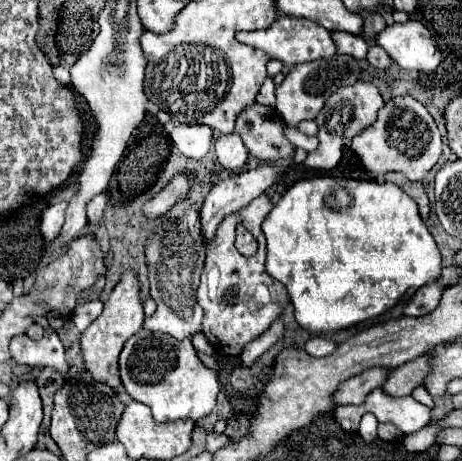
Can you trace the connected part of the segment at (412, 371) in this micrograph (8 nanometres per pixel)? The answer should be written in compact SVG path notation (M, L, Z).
M428 354L420 356L404 366L394 368L382 388L390 396L408 396L416 386L424 384L430 370L432 370L432 360L428 358Z

